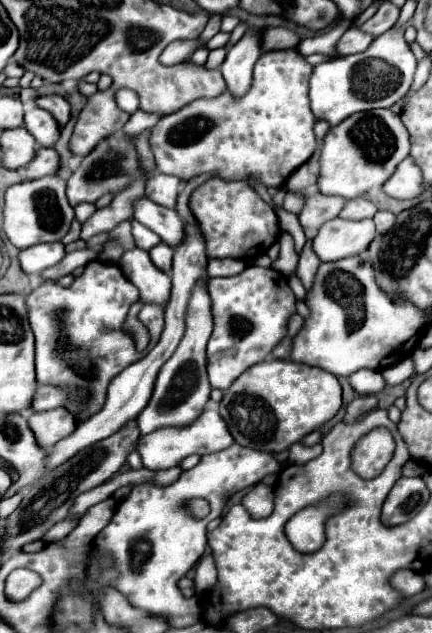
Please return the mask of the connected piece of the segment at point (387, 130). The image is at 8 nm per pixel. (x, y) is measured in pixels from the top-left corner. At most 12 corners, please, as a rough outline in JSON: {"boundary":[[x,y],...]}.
{"boundary":[[391,109],[329,129],[319,189],[355,199],[409,155]]}

